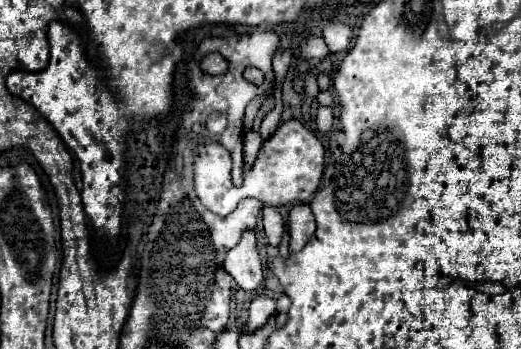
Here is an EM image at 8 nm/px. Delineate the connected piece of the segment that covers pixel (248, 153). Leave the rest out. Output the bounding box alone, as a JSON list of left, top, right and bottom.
[245,131,263,167]

